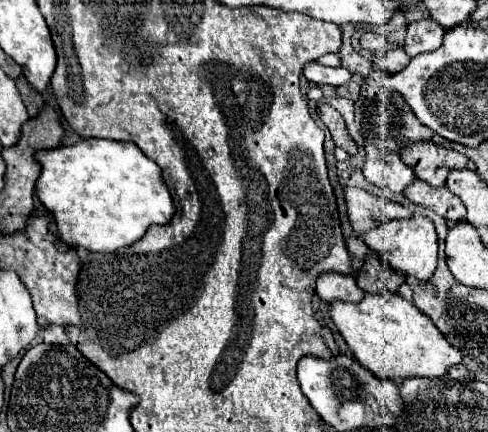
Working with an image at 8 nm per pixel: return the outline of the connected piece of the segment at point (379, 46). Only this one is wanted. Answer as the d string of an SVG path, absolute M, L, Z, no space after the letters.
M369 31L369 33L363 33L363 35L361 35L361 45L363 45L363 49L367 49L367 51L379 53L379 51L383 51L383 49L387 47L387 39L385 39L383 35L379 35L379 33Z

